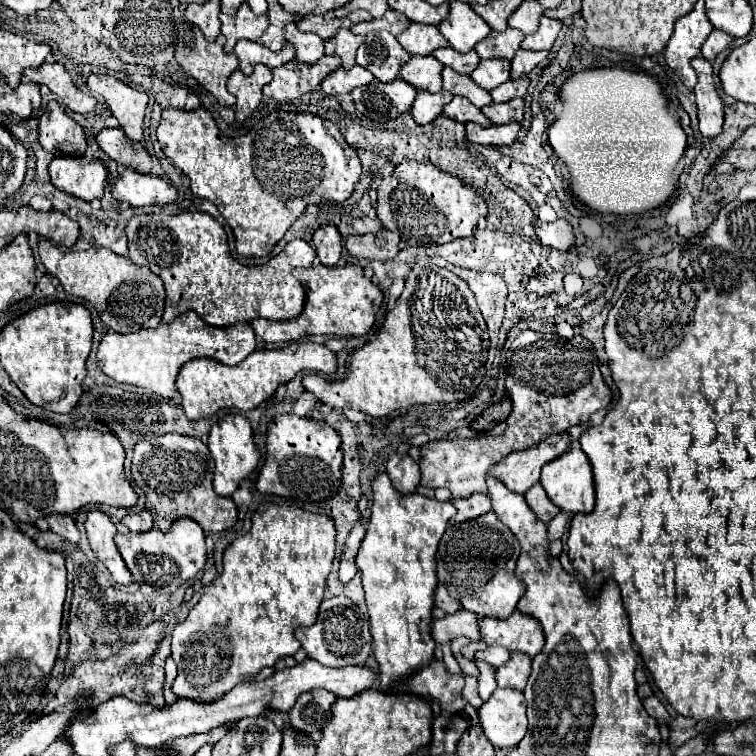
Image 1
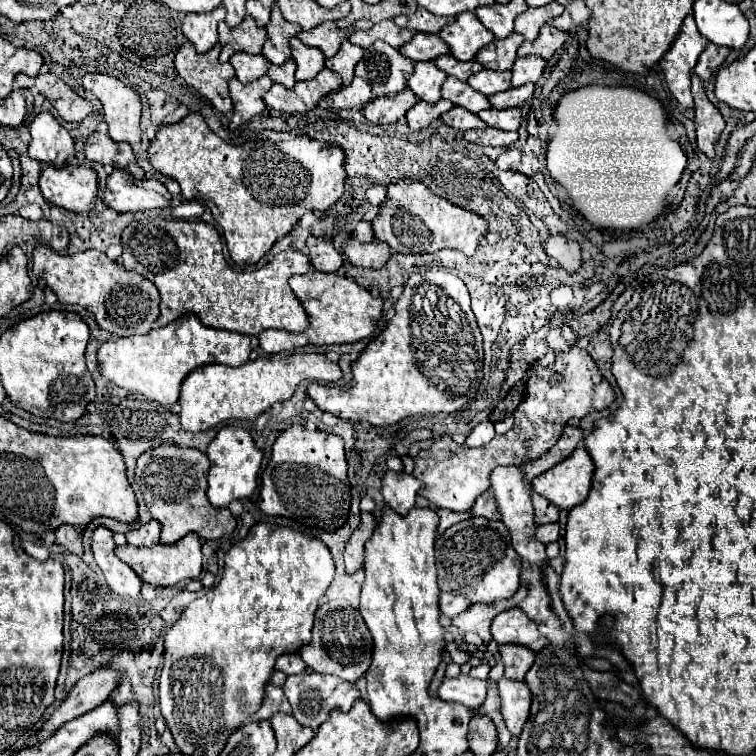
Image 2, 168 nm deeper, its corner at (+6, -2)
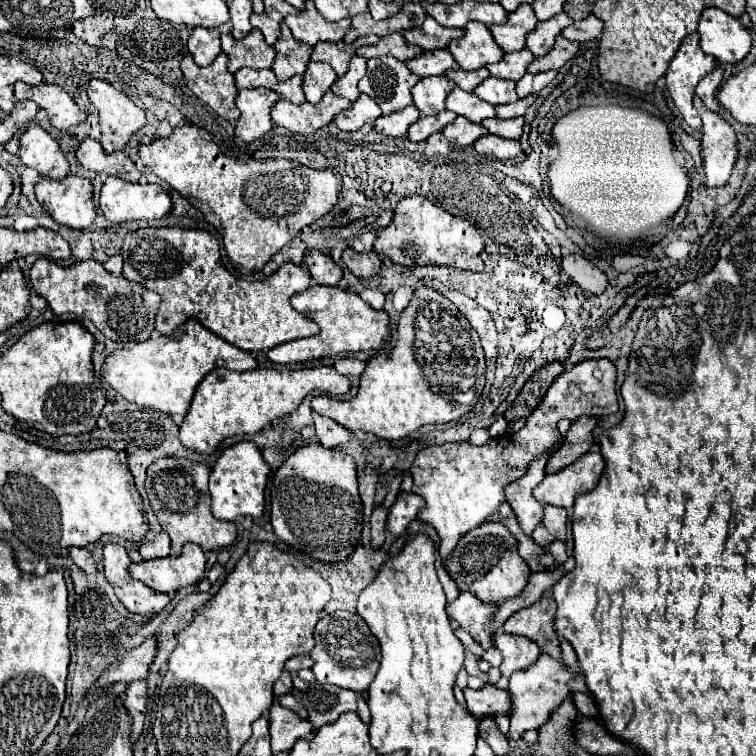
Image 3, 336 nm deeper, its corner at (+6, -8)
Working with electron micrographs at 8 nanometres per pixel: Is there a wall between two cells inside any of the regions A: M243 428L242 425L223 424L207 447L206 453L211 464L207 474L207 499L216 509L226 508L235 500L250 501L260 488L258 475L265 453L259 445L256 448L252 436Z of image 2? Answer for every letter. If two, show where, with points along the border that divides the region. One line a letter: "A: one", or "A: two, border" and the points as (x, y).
A: one

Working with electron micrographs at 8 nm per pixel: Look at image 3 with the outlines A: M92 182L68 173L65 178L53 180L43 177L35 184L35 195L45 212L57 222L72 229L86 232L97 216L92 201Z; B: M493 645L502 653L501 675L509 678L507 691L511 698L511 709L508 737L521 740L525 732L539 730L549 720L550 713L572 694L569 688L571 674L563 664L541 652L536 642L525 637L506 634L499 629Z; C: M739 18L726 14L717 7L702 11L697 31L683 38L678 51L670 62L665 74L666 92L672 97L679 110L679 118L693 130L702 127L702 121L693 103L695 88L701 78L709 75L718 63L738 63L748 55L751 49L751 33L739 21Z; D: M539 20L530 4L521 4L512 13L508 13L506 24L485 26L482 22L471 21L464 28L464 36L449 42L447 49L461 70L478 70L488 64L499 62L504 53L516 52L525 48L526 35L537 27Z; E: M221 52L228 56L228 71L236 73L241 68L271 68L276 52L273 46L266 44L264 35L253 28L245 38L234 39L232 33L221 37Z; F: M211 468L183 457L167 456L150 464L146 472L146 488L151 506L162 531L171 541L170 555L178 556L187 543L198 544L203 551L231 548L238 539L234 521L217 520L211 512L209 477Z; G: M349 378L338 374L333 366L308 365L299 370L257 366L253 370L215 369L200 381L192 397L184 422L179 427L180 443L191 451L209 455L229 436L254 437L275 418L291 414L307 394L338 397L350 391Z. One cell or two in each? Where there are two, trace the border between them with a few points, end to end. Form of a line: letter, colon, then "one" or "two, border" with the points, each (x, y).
A: one
B: two, border (542, 652), (532, 665), (525, 669), (517, 670), (509, 679)
C: two, border (697, 31), (700, 47), (710, 54), (717, 63)
D: two, border (489, 26), (488, 29), (491, 36), (505, 52)
E: one
F: one
G: one

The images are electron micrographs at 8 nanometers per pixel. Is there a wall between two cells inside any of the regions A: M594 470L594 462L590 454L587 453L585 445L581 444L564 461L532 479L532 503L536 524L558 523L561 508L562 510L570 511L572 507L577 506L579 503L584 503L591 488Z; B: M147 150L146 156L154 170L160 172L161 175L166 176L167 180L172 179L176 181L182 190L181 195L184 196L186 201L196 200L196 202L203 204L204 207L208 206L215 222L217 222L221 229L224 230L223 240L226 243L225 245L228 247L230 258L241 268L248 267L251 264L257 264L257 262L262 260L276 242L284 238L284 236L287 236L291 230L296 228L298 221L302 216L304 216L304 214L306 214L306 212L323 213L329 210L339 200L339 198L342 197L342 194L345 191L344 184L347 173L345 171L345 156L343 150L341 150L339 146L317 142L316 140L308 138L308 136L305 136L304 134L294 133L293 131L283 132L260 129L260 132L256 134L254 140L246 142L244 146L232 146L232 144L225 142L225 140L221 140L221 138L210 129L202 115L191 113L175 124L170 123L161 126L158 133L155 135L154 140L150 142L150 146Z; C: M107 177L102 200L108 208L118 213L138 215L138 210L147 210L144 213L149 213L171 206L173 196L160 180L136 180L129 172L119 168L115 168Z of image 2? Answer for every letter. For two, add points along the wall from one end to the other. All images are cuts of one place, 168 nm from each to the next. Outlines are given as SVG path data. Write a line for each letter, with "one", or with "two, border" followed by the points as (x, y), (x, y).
A: two, border (533, 492), (536, 491), (559, 509)
B: one
C: one

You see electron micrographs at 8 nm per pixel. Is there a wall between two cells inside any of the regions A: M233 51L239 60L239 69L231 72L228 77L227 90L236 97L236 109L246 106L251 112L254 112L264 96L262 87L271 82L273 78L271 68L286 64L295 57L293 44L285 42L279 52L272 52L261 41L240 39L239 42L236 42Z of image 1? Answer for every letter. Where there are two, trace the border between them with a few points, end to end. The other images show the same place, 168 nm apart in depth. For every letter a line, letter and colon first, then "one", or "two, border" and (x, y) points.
A: two, border (239, 68), (243, 73), (248, 74), (260, 62), (270, 69)

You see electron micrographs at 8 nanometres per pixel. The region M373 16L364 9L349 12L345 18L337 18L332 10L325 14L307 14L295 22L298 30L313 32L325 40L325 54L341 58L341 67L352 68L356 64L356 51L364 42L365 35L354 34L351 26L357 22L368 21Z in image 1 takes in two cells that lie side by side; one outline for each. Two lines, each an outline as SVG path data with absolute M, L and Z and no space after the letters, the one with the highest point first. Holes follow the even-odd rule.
M364 9L349 12L345 18L337 18L332 10L325 14L307 14L299 17L295 22L298 30L302 32L313 32L313 35L320 36L320 39L328 40L336 34L341 27L351 29L353 24L373 19L373 16Z
M341 27L332 38L325 40L325 54L340 56L341 67L352 68L357 63L356 51L364 38L365 35L354 34L351 29Z

